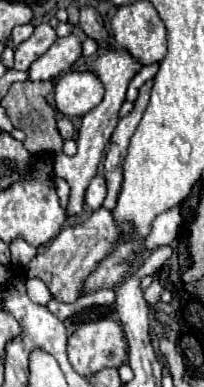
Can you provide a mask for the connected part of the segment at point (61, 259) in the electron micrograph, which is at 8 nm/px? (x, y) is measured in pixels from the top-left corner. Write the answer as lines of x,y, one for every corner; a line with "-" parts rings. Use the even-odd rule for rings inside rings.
100,208
84,222
62,228
62,232
54,240
50,240
44,252
36,254
24,266
26,276
40,278
48,286
52,298
56,298
58,302
72,304
80,298
80,280
84,280
84,276
88,276
88,272
92,272
92,268
96,268
96,264
100,264
104,256
108,256
112,240
116,240
116,224
112,224
112,212

